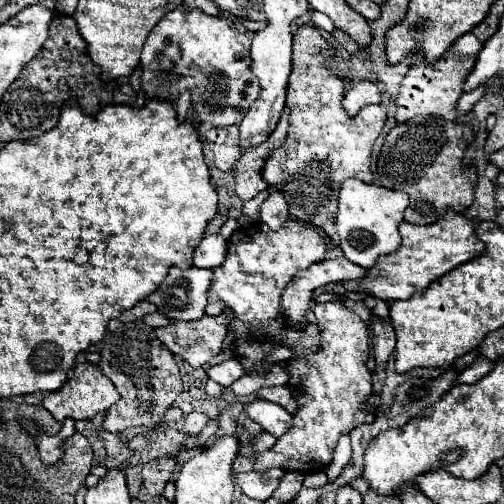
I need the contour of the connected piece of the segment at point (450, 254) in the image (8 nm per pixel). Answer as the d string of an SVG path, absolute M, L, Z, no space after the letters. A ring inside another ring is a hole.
M448 210L444 218L430 226L414 226L408 222L402 222L402 244L396 252L384 254L376 260L372 268L366 270L366 276L360 280L342 282L342 286L350 292L366 292L370 296L376 296L380 300L404 300L412 296L414 292L420 292L428 288L434 280L450 272L452 268L460 266L462 262L468 262L484 252L484 244L476 238L474 222L464 218L462 214L456 214Z

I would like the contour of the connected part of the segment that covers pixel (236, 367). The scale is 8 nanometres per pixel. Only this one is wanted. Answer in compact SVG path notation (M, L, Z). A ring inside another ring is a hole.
M232 358L232 360L228 360L228 362L222 362L222 364L218 364L218 366L214 366L214 368L208 370L208 376L210 376L214 382L218 382L220 386L232 386L232 384L234 384L238 378L242 378L244 374L246 374L246 372L244 372L240 360L236 360L236 358Z

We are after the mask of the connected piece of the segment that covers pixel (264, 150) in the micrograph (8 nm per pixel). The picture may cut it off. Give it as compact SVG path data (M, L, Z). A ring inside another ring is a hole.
M288 108L284 110L276 130L268 136L268 140L264 144L258 144L256 148L248 148L242 152L242 156L238 158L238 162L234 164L234 192L238 194L240 200L250 200L254 198L258 192L268 190L268 184L264 182L264 178L260 176L260 168L264 166L264 160L268 160L268 154L272 154L282 142L284 136L288 132Z

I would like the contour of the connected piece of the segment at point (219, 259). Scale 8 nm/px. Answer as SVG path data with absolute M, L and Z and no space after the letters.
M220 234L204 236L202 242L196 246L192 256L192 266L214 270L224 262L226 256L226 240Z

